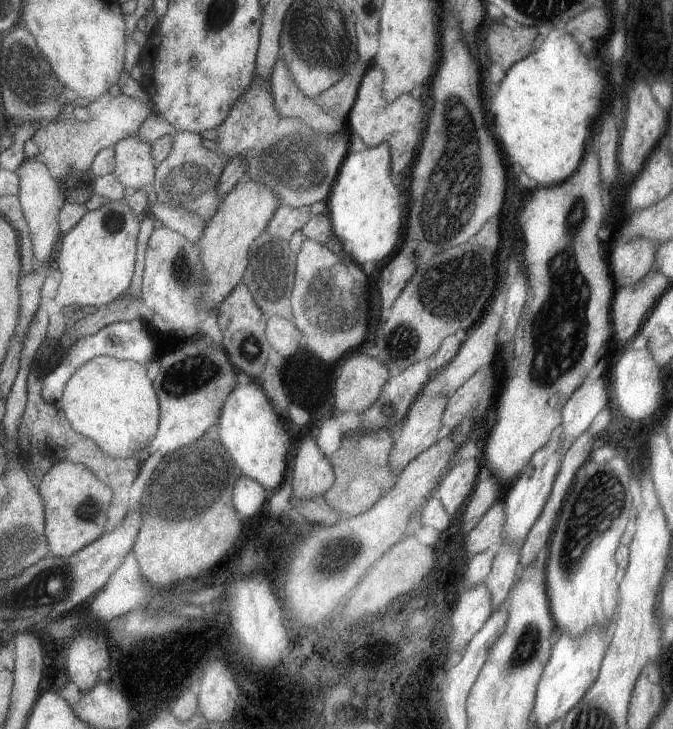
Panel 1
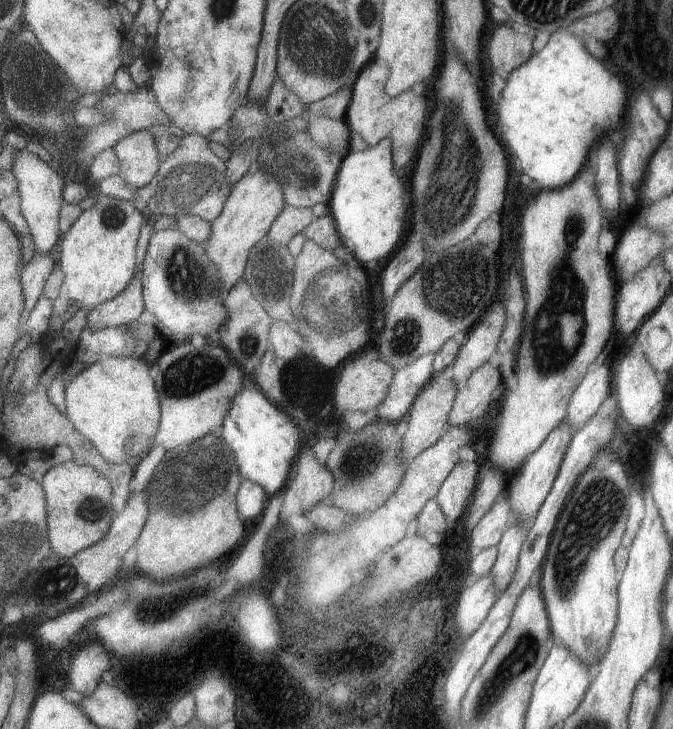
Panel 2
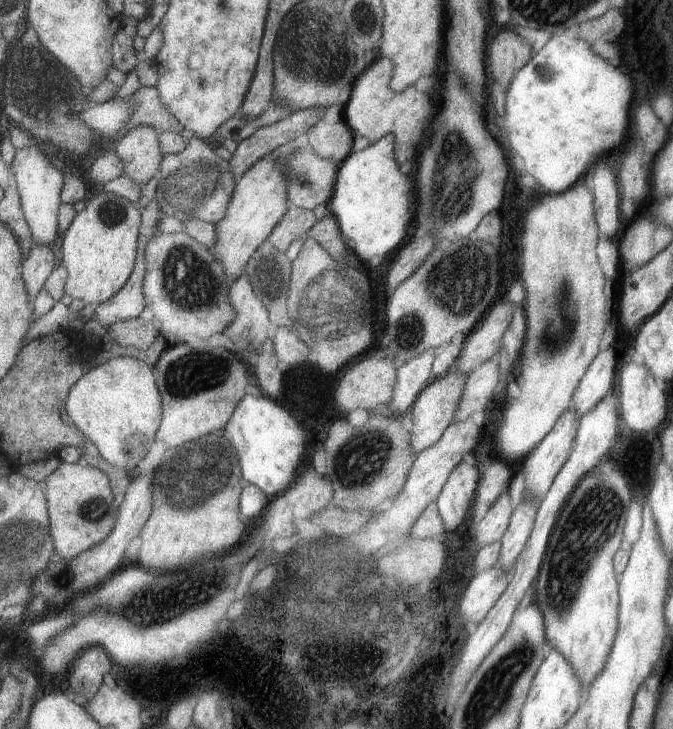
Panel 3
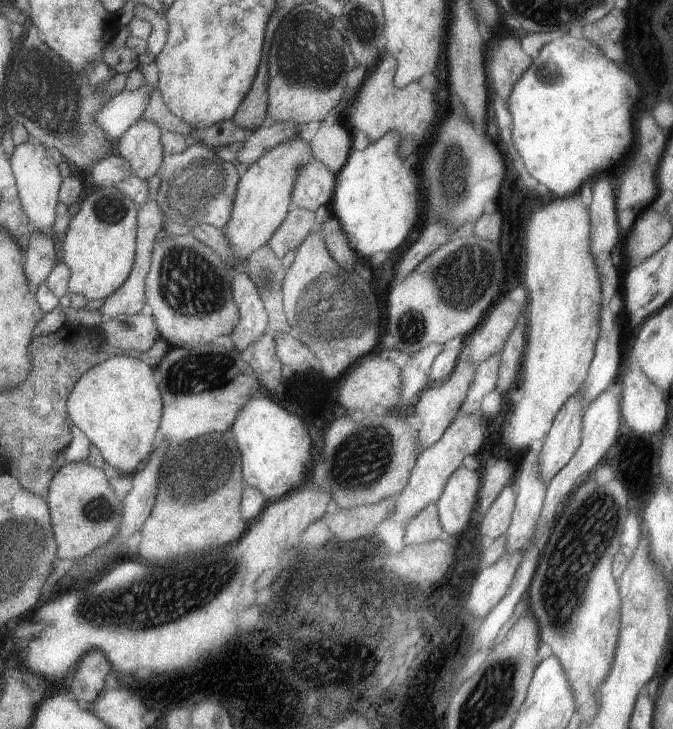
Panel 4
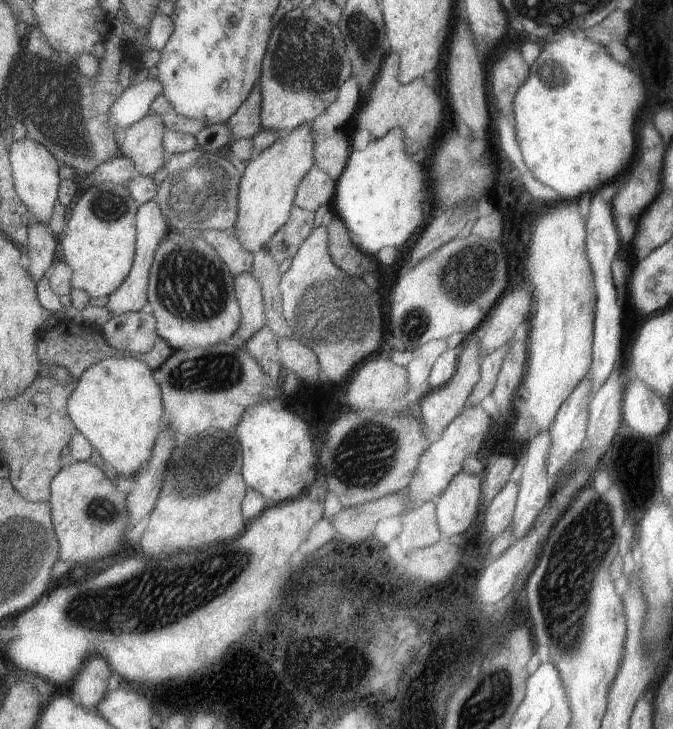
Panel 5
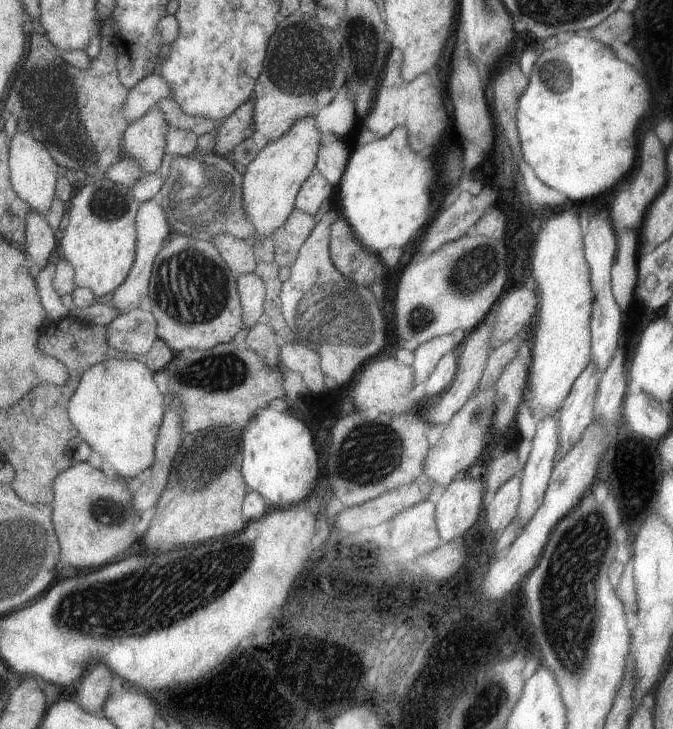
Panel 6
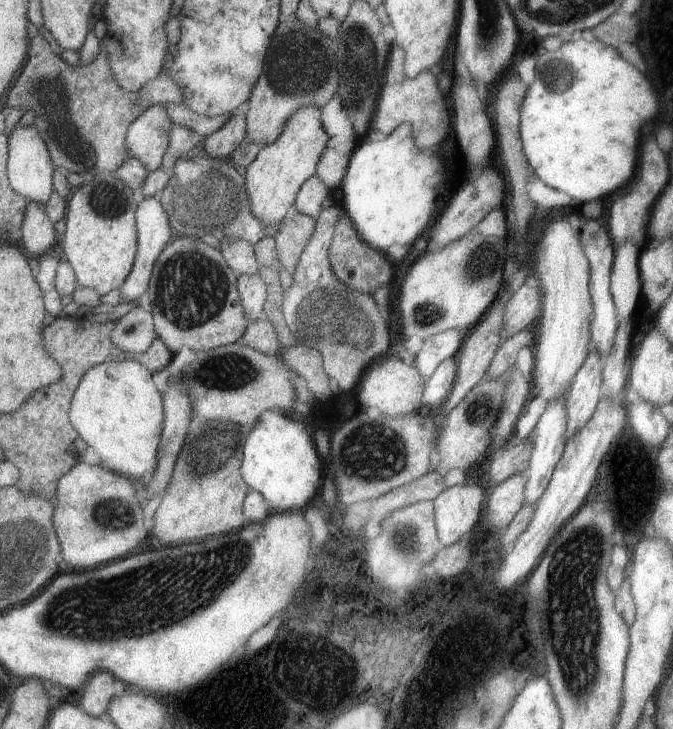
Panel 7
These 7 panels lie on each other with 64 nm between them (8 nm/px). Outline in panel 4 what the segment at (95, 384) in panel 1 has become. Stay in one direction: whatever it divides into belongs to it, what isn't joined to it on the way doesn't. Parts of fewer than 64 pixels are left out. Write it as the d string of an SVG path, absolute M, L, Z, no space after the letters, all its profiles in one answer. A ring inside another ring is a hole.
M115 356L105 360L103 364L93 366L73 386L67 398L67 416L71 424L75 424L89 438L89 442L99 448L107 464L131 476L133 472L137 472L139 462L145 460L147 454L151 452L151 442L159 434L159 426L161 426L163 398L157 388L157 380L153 378L153 368L133 356Z

